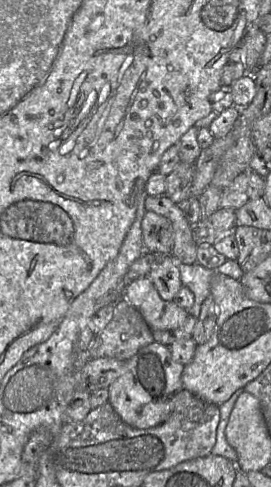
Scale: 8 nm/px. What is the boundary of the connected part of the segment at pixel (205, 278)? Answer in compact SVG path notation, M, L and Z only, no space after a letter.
M178 263L180 278L183 286L188 287L195 295L194 305L189 310L190 314L197 318L200 315L202 303L211 295L211 280L215 270L207 269L196 263Z

